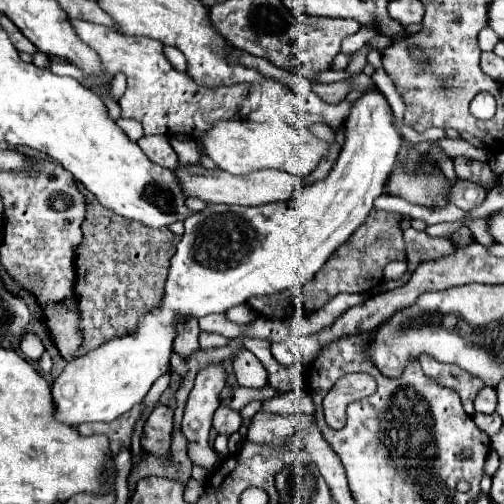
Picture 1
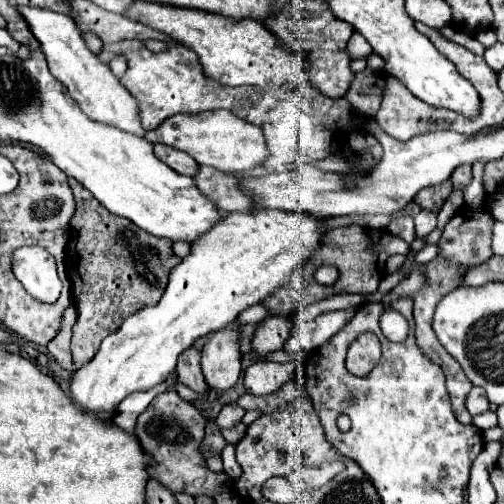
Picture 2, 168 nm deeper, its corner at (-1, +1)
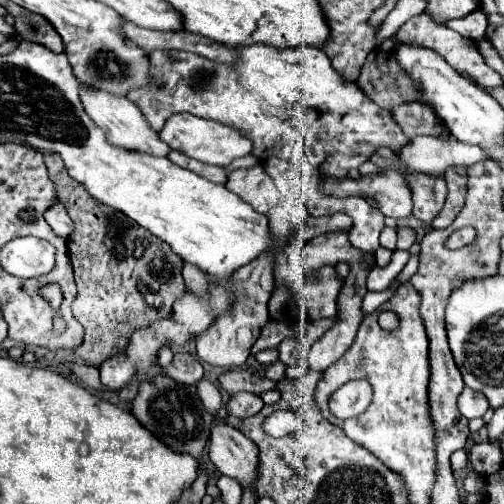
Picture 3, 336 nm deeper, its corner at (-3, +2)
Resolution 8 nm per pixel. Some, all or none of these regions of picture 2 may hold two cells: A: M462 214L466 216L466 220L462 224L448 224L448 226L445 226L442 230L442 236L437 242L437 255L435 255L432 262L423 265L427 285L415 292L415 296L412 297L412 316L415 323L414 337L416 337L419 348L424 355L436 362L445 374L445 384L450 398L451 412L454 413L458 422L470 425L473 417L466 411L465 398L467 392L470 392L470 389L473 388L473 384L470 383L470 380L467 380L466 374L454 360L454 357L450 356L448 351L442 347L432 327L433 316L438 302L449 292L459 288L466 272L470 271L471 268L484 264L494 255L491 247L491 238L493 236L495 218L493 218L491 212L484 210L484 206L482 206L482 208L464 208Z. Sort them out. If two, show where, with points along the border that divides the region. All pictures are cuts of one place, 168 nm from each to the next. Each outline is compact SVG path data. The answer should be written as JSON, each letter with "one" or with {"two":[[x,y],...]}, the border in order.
{"A":"one"}

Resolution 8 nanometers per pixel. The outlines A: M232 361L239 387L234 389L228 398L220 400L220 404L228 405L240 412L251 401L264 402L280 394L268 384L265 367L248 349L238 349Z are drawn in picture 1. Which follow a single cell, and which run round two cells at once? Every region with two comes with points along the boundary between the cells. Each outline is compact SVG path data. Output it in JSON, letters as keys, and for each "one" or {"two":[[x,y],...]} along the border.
{"A":{"two":[[267,384],[257,387],[239,386]]}}

